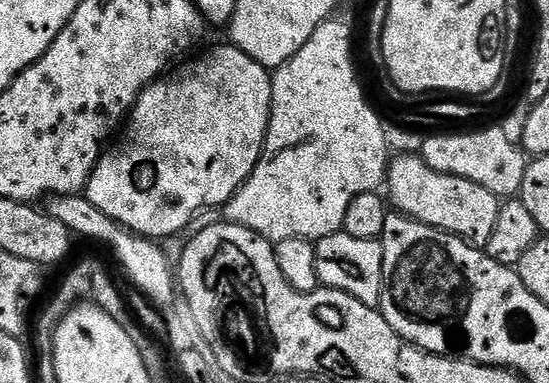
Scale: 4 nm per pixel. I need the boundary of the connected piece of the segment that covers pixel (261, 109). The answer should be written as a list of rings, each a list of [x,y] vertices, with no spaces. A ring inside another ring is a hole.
[[[224,43],[220,49],[215,49],[212,53],[207,53],[204,57],[189,62],[184,69],[178,69],[176,68],[170,75],[155,81],[149,87],[145,87],[145,91],[141,91],[141,95],[135,100],[135,106],[131,109],[125,122],[127,141],[121,142],[116,149],[111,147],[104,152],[97,167],[92,171],[85,190],[85,196],[89,199],[89,203],[93,203],[93,207],[105,211],[105,215],[109,215],[124,229],[129,229],[132,233],[148,239],[166,239],[182,234],[182,229],[194,219],[195,213],[201,212],[202,209],[215,209],[218,205],[219,208],[226,206],[227,201],[245,184],[253,167],[257,167],[257,163],[263,157],[263,144],[267,138],[267,128],[271,118],[272,74],[265,66],[249,59],[245,51],[235,48],[234,45]]]

